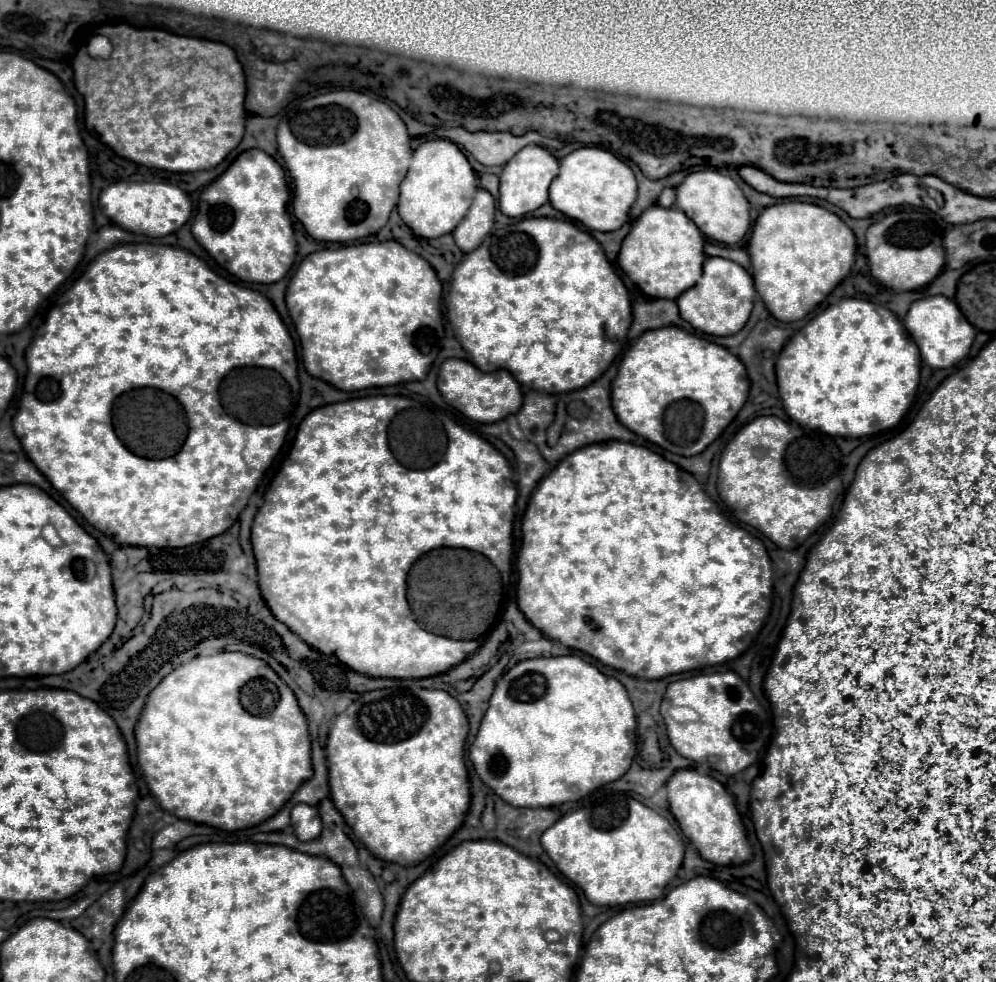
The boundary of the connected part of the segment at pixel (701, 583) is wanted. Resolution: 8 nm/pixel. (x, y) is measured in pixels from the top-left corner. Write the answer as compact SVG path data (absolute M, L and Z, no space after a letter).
M605 441L605 443L593 443L593 445L587 445L587 447L581 447L581 449L573 451L571 455L567 455L567 457L565 457L565 459L563 459L541 483L539 483L533 497L531 497L529 507L527 507L527 511L525 511L522 520L522 535L521 553L519 553L517 605L519 605L519 609L523 611L523 615L527 617L527 621L529 621L533 627L537 627L543 635L547 635L547 637L551 637L551 639L563 643L565 647L577 649L577 651L583 651L583 653L589 653L589 655L593 655L597 661L601 661L603 665L609 665L609 667L619 669L619 671L625 671L627 675L633 675L633 677L639 677L639 679L663 679L663 677L667 677L667 675L675 675L695 670L699 671L699 673L696 674L699 675L702 673L701 670L707 666L711 667L723 664L739 657L739 655L743 655L743 653L747 651L747 647L753 643L755 635L759 633L759 629L761 629L761 625L763 625L763 621L765 621L765 617L767 617L767 613L769 613L769 607L771 607L771 575L773 575L773 571L771 571L771 561L769 561L769 555L767 555L767 551L765 551L765 545L763 545L757 537L749 535L745 529L741 529L741 527L737 527L735 523L731 523L731 521L719 511L717 503L711 501L711 497L701 489L701 485L697 483L697 479L695 479L691 473L679 469L675 463L663 459L661 455L657 455L657 453L653 453L653 451L649 451L647 447L641 447L641 445L633 445L633 443L625 443L625 441Z

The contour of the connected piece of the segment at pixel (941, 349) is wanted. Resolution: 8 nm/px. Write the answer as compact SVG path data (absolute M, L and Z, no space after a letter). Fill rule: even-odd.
M935 295L935 297L925 297L915 301L903 323L905 329L911 333L913 341L919 345L923 363L927 363L933 369L947 369L959 363L961 359L965 359L977 333L975 327L963 317L955 301L951 301L945 295Z

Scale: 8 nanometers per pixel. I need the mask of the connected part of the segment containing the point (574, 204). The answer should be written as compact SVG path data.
M579 147L561 159L561 173L549 189L549 201L569 219L581 221L595 231L617 231L627 219L637 199L637 179L631 167L611 151L599 147Z

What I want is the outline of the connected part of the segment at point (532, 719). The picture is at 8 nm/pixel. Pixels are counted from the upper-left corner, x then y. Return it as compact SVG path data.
M567 655L567 657L537 657L537 659L525 659L519 661L515 667L511 667L495 685L495 691L489 699L489 709L483 715L483 721L479 725L479 733L473 741L473 745L469 747L469 759L477 771L477 775L481 777L481 781L491 787L503 801L507 801L513 807L557 807L569 801L579 801L585 795L593 793L595 789L621 779L635 755L635 713L633 713L633 705L631 699L625 691L625 687L609 675L603 675L595 665L589 665L587 661L583 661L581 657L575 655Z

